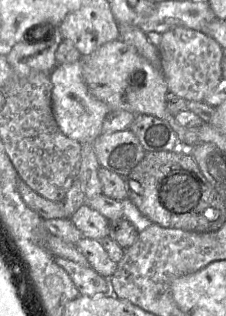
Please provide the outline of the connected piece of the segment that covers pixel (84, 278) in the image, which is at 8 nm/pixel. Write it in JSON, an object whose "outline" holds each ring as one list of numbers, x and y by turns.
{"outline":[[56,256,54,261,69,274,81,295,96,297,108,294,110,291,109,280,99,275,91,267,84,267,59,256]]}

